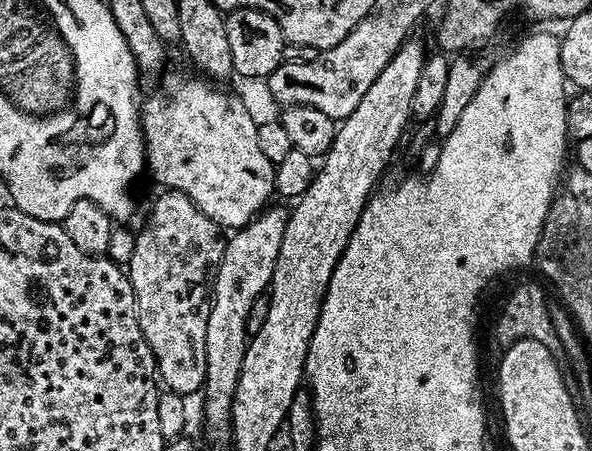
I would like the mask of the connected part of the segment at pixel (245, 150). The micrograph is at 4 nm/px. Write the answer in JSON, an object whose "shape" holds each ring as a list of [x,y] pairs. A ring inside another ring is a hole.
{"shape":[[[175,76],[167,84],[167,96],[155,92],[141,104],[141,123],[143,143],[145,145],[145,168],[164,189],[183,192],[209,218],[219,223],[224,230],[243,228],[264,208],[272,203],[271,196],[276,195],[276,165],[261,154],[261,145],[257,142],[259,124],[251,117],[249,109],[243,105],[239,96],[231,92],[222,92],[222,87],[203,78],[182,80]]]}

